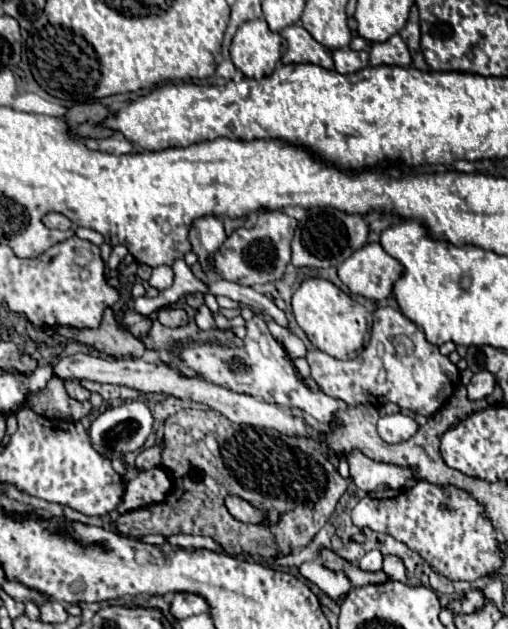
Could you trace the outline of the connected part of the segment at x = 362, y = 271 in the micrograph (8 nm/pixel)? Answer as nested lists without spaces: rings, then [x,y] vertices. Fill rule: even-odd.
[[[378,243],[360,247],[338,267],[340,281],[352,293],[374,301],[388,299],[402,273],[402,263],[390,257]]]

